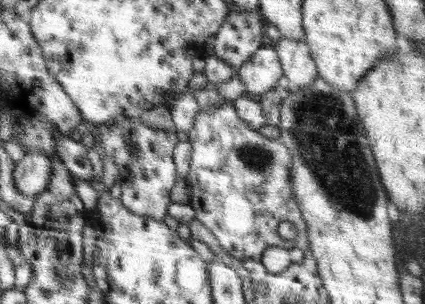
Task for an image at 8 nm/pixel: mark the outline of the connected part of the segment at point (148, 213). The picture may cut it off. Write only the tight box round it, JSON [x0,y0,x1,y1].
[99,116,179,221]

